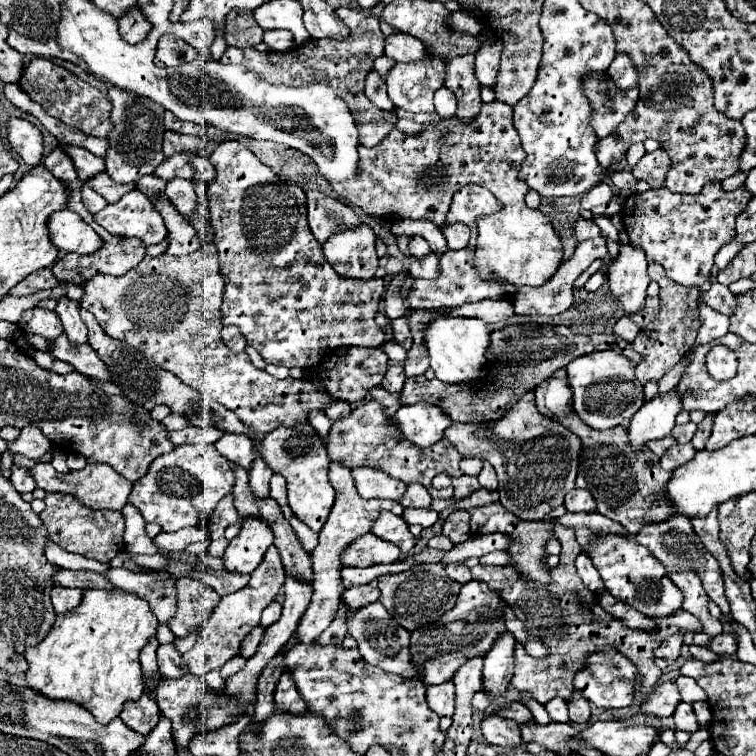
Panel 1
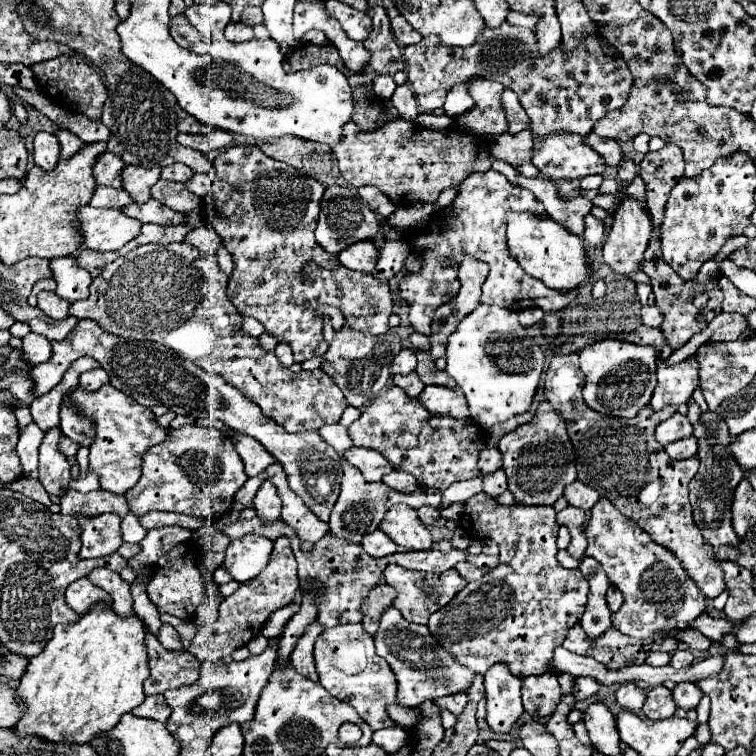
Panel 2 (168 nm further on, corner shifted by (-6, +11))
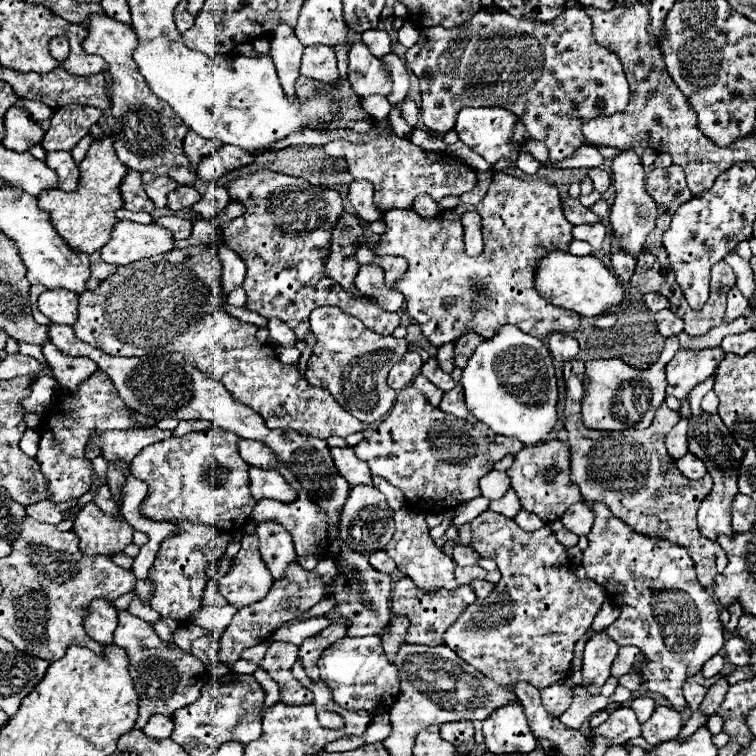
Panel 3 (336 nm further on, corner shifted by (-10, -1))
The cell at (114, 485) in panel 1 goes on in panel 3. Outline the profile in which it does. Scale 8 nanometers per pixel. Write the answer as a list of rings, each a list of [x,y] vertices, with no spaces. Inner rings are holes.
[[[93,502],[81,506],[73,522],[73,532],[81,540],[81,552],[87,554],[113,556],[133,540],[133,526],[125,522],[125,518],[109,516],[101,512]]]

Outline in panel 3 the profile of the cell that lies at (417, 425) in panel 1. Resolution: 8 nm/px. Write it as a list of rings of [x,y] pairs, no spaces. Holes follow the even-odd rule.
[[[457,384],[451,392],[447,392],[439,404],[439,408],[447,414],[453,414],[461,420],[467,420],[467,422],[475,422],[475,418],[469,414],[467,406],[465,406],[465,400],[463,400],[463,388]]]

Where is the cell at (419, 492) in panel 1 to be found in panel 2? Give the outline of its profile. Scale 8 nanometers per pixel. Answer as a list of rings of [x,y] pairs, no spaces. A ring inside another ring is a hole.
[[[399,470],[389,472],[389,476],[383,476],[381,482],[387,484],[389,488],[397,490],[397,492],[413,492],[413,490],[419,486],[417,480],[415,480],[411,474],[407,474],[407,472],[399,472]]]

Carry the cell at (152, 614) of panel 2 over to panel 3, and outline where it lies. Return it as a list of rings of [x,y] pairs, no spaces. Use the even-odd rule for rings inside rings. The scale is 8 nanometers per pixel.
[[[137,580],[137,586],[135,586],[135,594],[137,598],[143,602],[143,604],[149,604],[151,602],[151,596],[155,592],[155,584],[151,580]]]

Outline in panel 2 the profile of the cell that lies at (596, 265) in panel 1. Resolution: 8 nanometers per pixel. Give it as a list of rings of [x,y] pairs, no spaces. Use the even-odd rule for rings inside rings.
[[[489,170],[465,178],[459,184],[459,196],[449,206],[435,210],[435,214],[439,216],[431,216],[431,222],[427,222],[423,228],[397,228],[411,238],[411,252],[421,260],[421,270],[407,274],[399,286],[400,297],[409,305],[409,322],[417,332],[429,334],[435,308],[439,308],[439,304],[447,304],[447,300],[453,300],[457,296],[461,288],[457,278],[457,266],[465,254],[481,258],[491,268],[487,282],[483,284],[483,304],[497,304],[515,312],[527,308],[557,312],[575,302],[575,290],[551,290],[543,282],[527,276],[515,262],[515,258],[511,258],[505,238],[507,212],[529,212],[539,218],[549,218],[547,212],[543,212],[543,204],[539,204],[533,192],[513,186],[503,174]]]

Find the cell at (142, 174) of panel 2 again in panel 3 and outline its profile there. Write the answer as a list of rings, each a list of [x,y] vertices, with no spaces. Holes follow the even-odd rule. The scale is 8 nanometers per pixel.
[[[143,172],[143,174],[141,174],[141,180],[143,180],[145,192],[147,192],[147,196],[153,200],[155,208],[165,208],[165,204],[167,204],[165,194],[171,192],[171,188],[177,188],[177,186],[179,186],[179,184],[175,184],[175,180],[171,180],[169,176],[153,176],[153,174],[149,174],[149,172]]]

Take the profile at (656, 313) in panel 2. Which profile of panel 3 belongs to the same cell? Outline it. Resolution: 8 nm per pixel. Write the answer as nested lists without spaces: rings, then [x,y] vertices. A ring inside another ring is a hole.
[[[669,310],[657,312],[655,318],[657,318],[657,330],[665,338],[675,336],[675,334],[679,334],[683,330],[683,320],[679,316],[675,316],[673,312],[669,312]]]

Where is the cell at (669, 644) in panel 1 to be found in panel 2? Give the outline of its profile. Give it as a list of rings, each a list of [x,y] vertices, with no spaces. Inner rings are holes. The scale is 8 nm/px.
[[[677,650],[675,654],[673,654],[673,658],[671,658],[671,666],[675,668],[675,670],[679,670],[679,668],[689,668],[693,664],[693,654],[689,652],[689,650]]]

